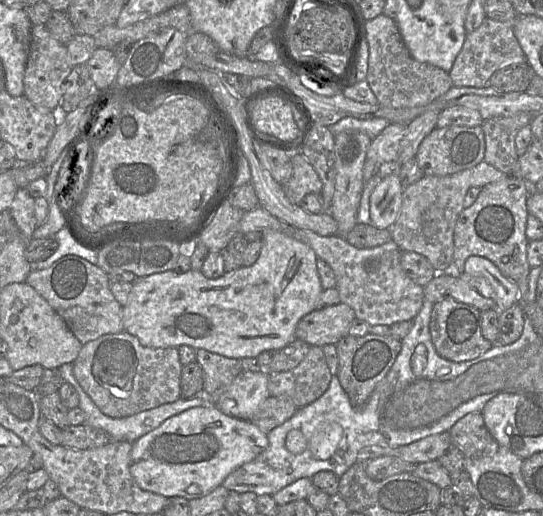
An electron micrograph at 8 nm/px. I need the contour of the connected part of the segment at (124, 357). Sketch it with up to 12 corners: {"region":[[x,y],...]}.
{"region":[[123,331],[82,345],[73,373],[103,414],[181,398],[177,347]]}

